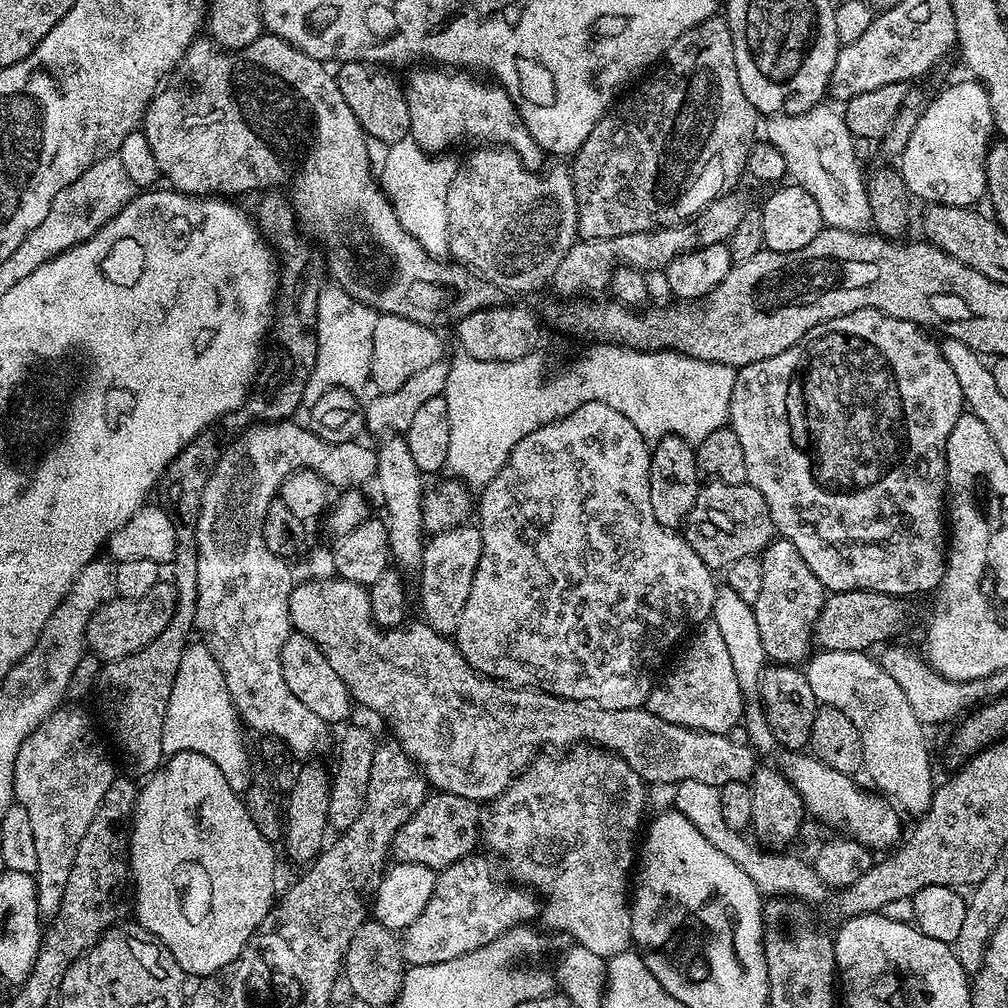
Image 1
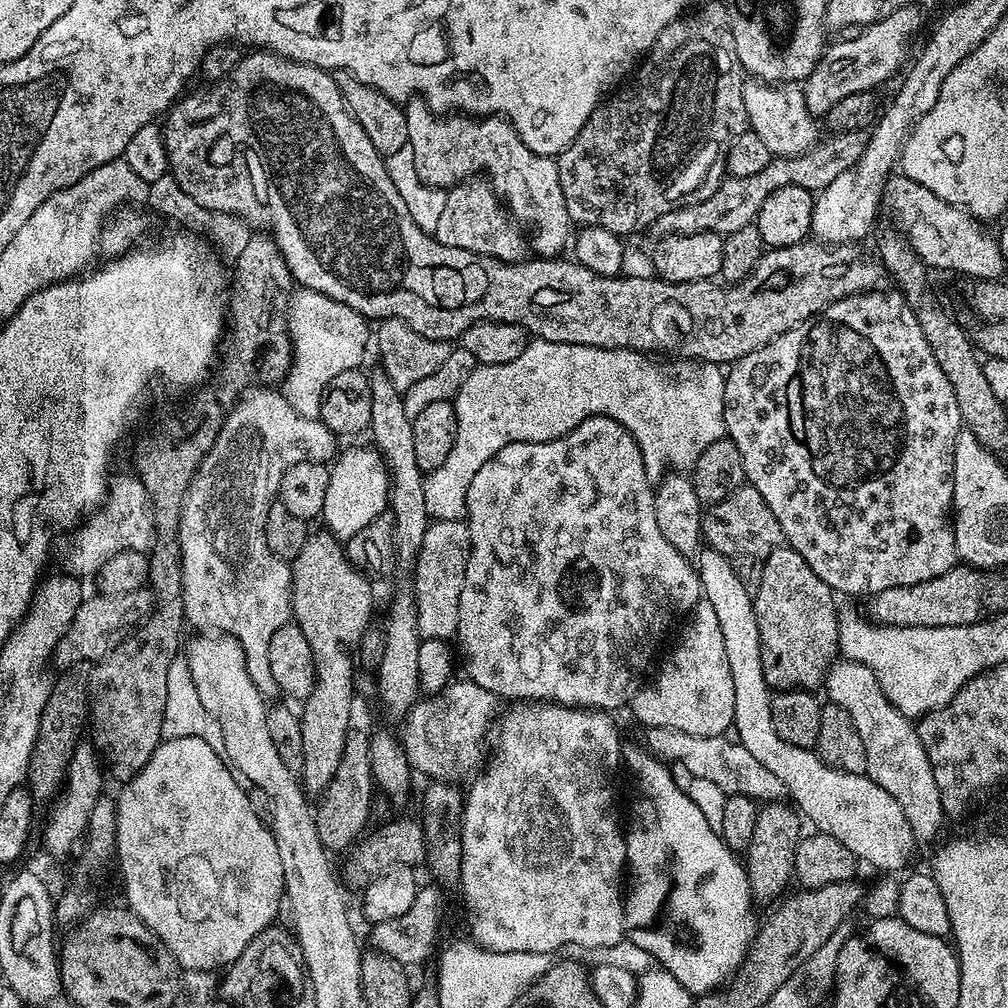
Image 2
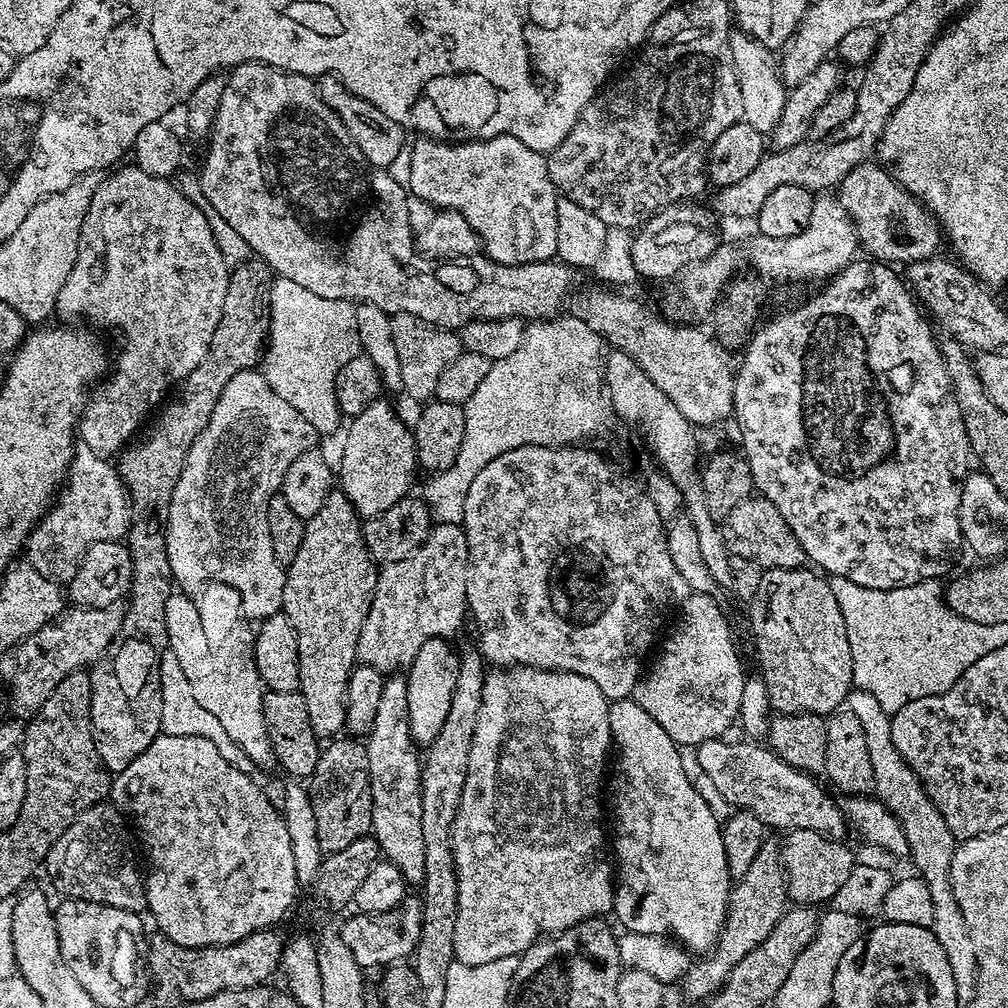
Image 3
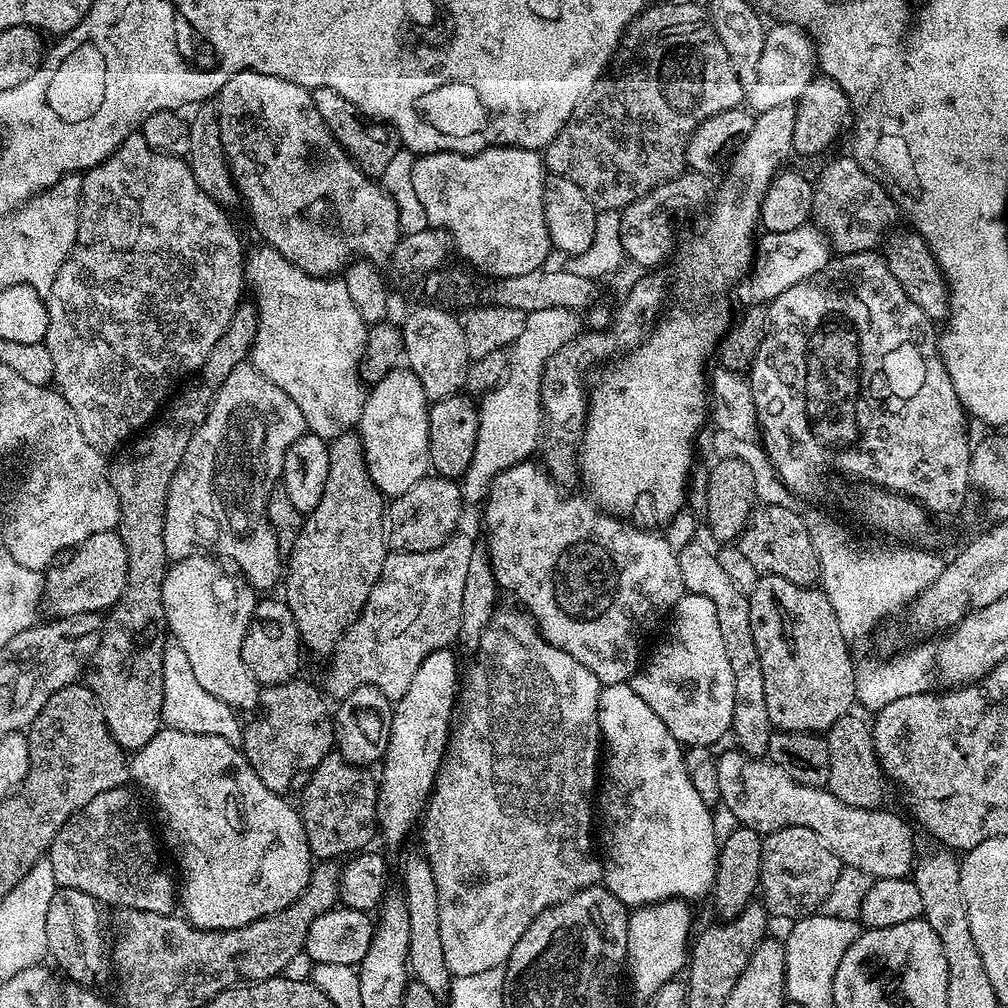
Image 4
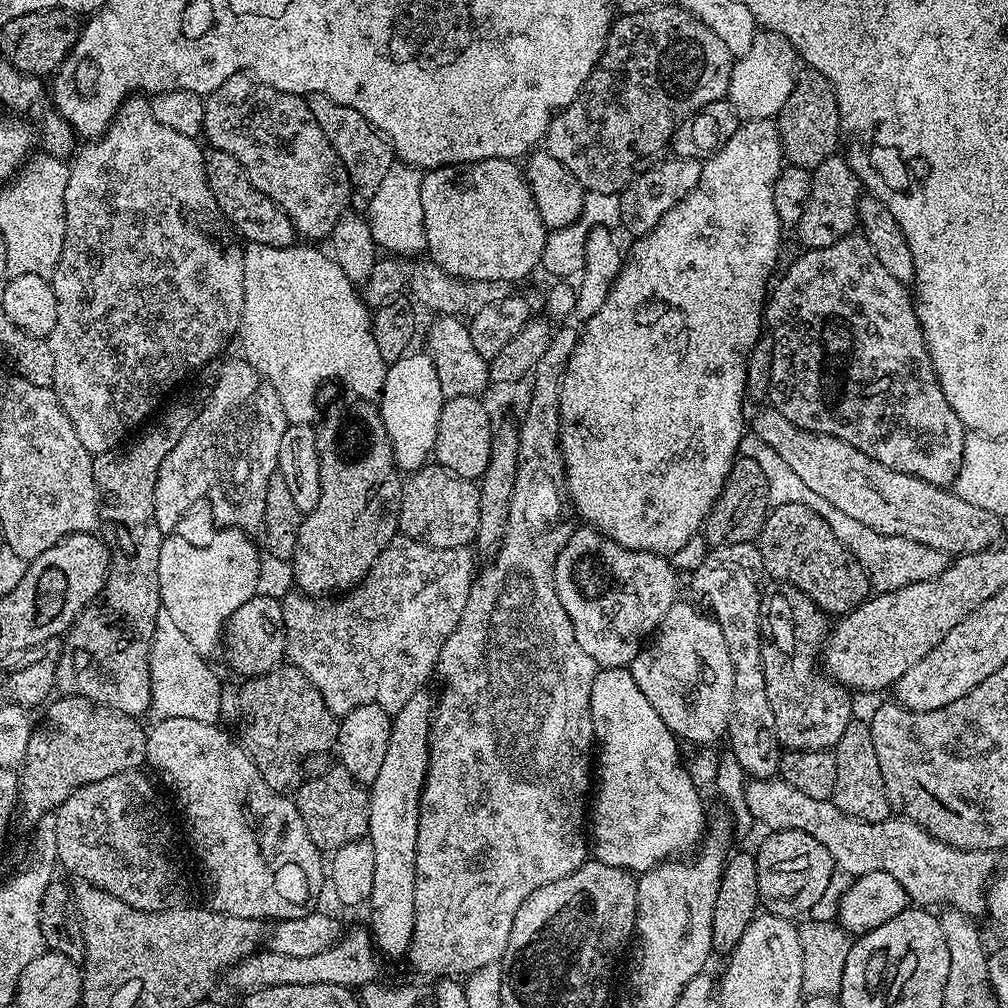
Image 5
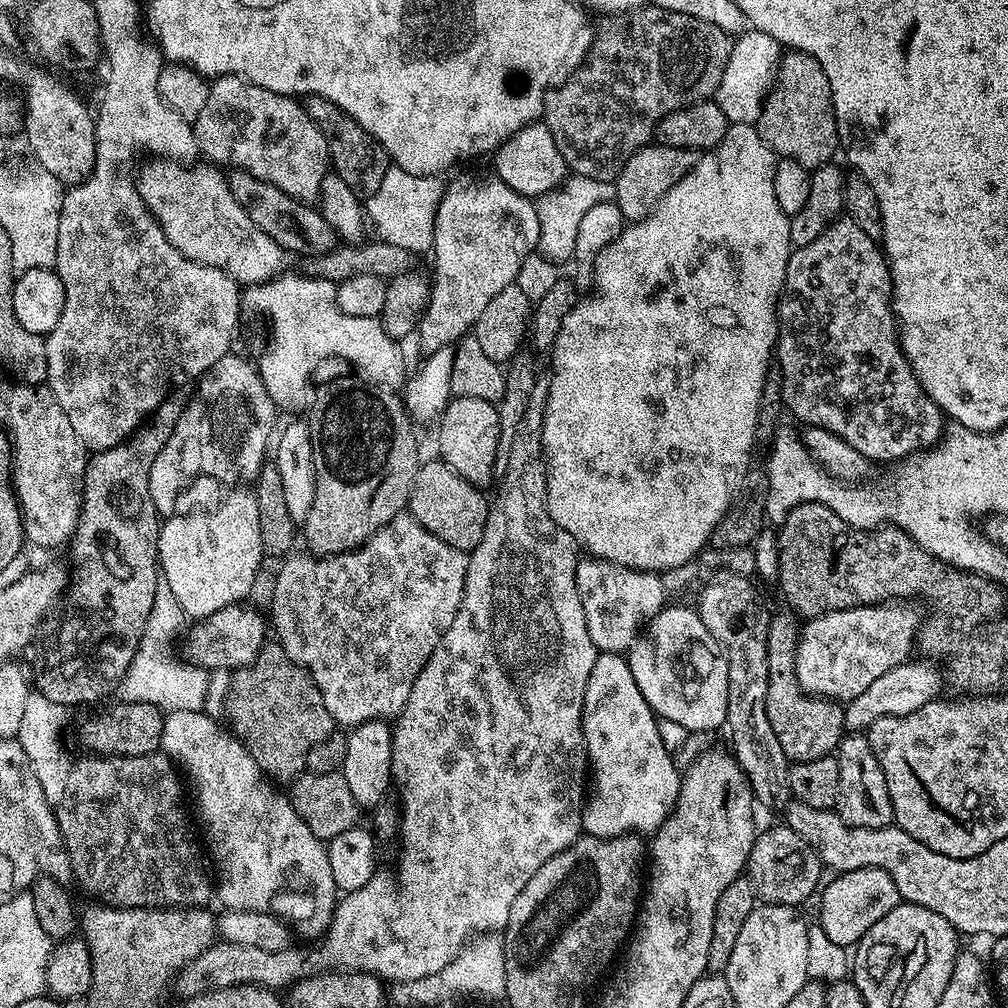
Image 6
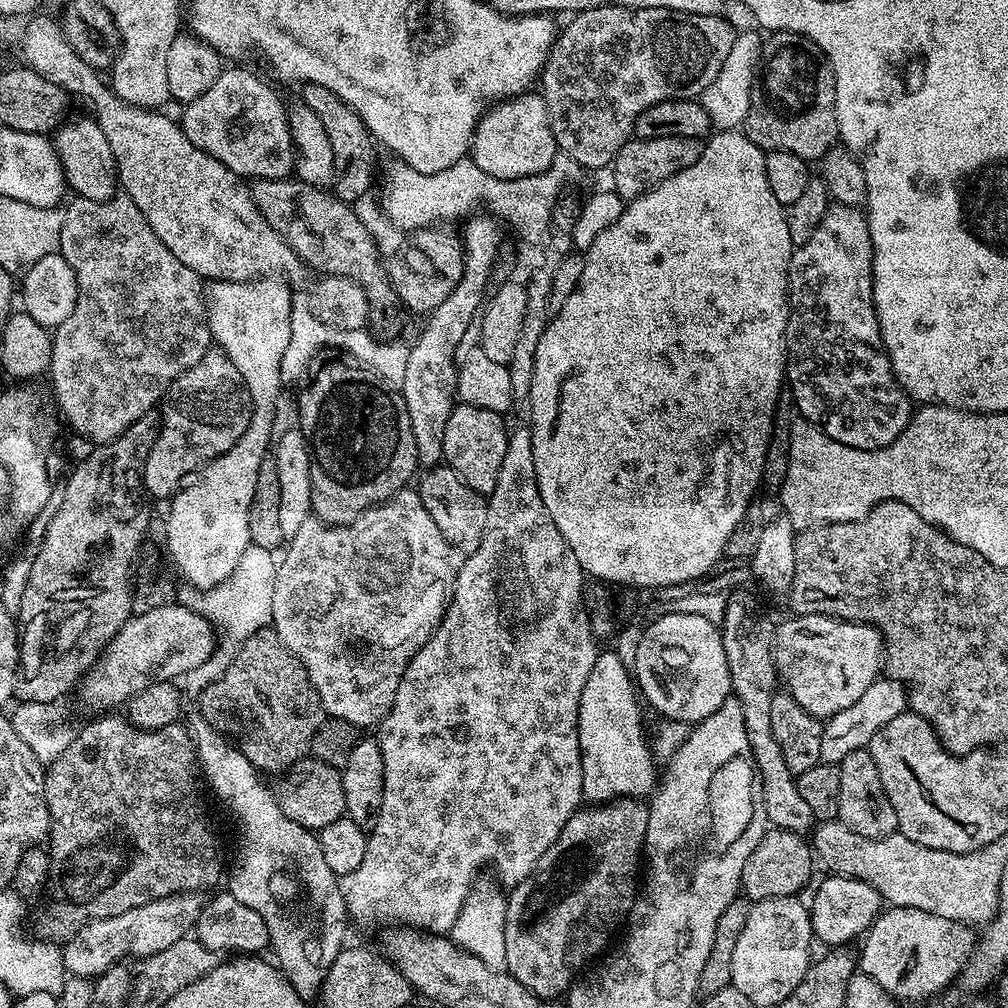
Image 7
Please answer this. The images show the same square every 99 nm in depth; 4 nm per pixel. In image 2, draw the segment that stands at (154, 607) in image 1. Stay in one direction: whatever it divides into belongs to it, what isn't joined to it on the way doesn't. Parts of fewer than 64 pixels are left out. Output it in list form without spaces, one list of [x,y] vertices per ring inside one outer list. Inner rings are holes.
[[[147,587],[130,594],[114,594],[106,596],[95,594],[81,599],[78,614],[74,614],[74,622],[66,630],[66,634],[58,642],[54,664],[57,669],[69,668],[72,664],[83,664],[101,660],[110,650],[114,650],[124,641],[141,622],[148,619],[154,611],[154,597]]]

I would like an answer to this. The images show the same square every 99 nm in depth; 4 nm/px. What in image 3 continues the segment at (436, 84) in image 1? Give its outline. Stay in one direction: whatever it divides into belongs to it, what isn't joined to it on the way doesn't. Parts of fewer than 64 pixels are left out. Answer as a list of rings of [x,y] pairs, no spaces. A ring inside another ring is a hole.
[[[495,136],[489,140],[469,140],[466,144],[454,144],[427,138],[420,138],[417,141],[417,144],[413,143],[411,145],[410,178],[406,185],[407,191],[415,199],[426,202],[437,210],[447,210],[462,214],[462,218],[466,218],[466,222],[470,222],[474,234],[480,240],[483,255],[489,256],[494,262],[499,264],[538,264],[541,260],[551,260],[556,256],[556,247],[558,246],[556,202],[558,193],[548,173],[548,157],[545,153],[530,150],[530,146],[525,146],[523,142],[518,142],[518,138],[510,138],[509,136]]]

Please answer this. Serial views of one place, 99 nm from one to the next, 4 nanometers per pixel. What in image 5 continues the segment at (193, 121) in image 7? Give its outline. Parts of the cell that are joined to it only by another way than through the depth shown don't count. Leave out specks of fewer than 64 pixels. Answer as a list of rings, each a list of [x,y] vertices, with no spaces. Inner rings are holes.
[[[248,74],[231,76],[204,101],[203,135],[208,136],[207,143],[211,147],[238,158],[248,174],[248,180],[295,222],[296,231],[301,237],[309,236],[304,238],[312,242],[320,242],[316,240],[323,236],[324,239],[331,237],[340,217],[349,211],[348,199],[354,196],[352,183],[337,161],[334,146],[330,146],[326,134],[322,134],[322,126],[314,122],[314,114],[310,114],[305,97],[272,88]]]

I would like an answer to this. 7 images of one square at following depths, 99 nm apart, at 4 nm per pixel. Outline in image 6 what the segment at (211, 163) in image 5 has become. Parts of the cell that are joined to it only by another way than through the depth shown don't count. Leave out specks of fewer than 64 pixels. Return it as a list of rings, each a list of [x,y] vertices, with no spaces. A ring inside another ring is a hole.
[[[232,170],[227,173],[227,177],[234,198],[238,198],[246,214],[250,214],[252,221],[266,234],[270,234],[270,238],[274,238],[274,242],[278,242],[281,248],[289,253],[304,252],[309,248],[309,253],[319,254],[331,252],[337,247],[336,232],[326,222],[323,214],[311,203],[297,200],[295,196],[278,190],[278,186],[254,178],[248,172]]]

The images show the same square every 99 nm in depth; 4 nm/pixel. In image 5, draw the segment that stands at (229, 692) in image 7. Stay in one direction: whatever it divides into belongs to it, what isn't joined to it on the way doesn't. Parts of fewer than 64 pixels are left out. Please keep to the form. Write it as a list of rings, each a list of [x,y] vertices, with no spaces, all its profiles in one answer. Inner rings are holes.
[[[281,666],[243,681],[240,712],[244,715],[242,743],[275,792],[295,793],[302,783],[302,765],[310,754],[332,752],[337,743],[338,717],[326,706],[322,694],[302,670]]]

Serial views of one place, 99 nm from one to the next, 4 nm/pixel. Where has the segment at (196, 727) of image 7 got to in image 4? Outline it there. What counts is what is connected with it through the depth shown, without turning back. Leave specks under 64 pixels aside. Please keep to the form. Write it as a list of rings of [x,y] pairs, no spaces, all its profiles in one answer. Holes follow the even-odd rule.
[[[161,727],[160,731],[146,742],[146,746],[135,749],[130,760],[130,776],[133,781],[140,783],[140,788],[152,799],[152,804],[156,807],[156,812],[160,815],[160,824],[164,827],[162,840],[170,851],[176,855],[176,864],[180,867],[178,872],[178,904],[182,911],[183,919],[193,924],[195,928],[210,930],[211,932],[221,932],[230,930],[238,926],[246,926],[250,922],[260,920],[264,916],[272,916],[275,912],[282,911],[286,906],[290,906],[306,890],[306,886],[312,877],[314,867],[314,857],[308,849],[308,839],[306,830],[300,821],[300,813],[281,793],[270,790],[262,778],[250,766],[250,762],[245,758],[243,751],[237,745],[226,742],[226,738],[218,738],[210,734],[190,734],[182,730]]]

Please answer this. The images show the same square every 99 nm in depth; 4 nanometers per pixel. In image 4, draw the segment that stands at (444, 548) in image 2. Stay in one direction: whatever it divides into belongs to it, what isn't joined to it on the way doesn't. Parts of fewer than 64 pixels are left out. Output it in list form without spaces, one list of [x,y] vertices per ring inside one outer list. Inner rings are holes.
[[[457,534],[434,550],[389,551],[382,574],[366,598],[366,606],[331,653],[332,669],[325,674],[322,688],[333,701],[342,701],[367,684],[372,684],[391,702],[400,700],[426,654],[457,643],[462,622],[462,590],[473,547],[470,537]]]

